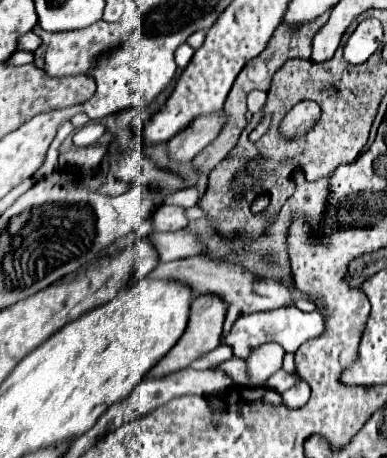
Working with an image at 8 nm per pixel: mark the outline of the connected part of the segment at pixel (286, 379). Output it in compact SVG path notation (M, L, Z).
M280 369L280 371L276 371L276 373L268 379L268 385L270 385L274 391L284 393L286 389L294 387L298 381L300 381L300 375L290 375L290 373L286 373L284 369Z

